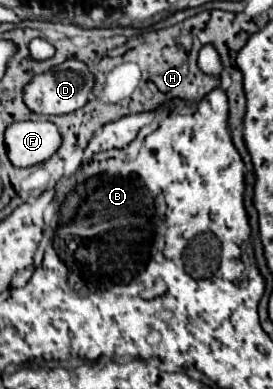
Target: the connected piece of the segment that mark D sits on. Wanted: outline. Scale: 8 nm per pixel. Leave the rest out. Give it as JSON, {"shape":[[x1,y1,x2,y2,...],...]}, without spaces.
{"shape":[[69,59,57,69,51,69,49,73,43,73,41,77,33,77,33,81,25,87,25,103,31,111,41,115,67,115,77,109,81,109,95,87,95,75,89,71,89,67,83,61]]}

